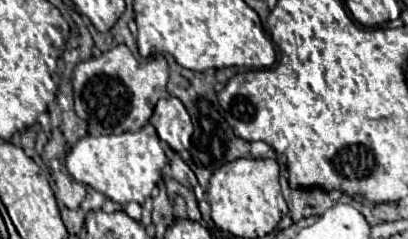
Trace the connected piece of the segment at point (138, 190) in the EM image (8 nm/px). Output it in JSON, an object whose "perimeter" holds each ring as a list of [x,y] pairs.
{"perimeter":[[[151,124],[143,126],[139,132],[123,132],[119,136],[85,136],[71,146],[65,158],[67,172],[77,182],[91,186],[93,190],[105,194],[107,198],[119,204],[143,204],[157,188],[165,164],[167,156]]]}

